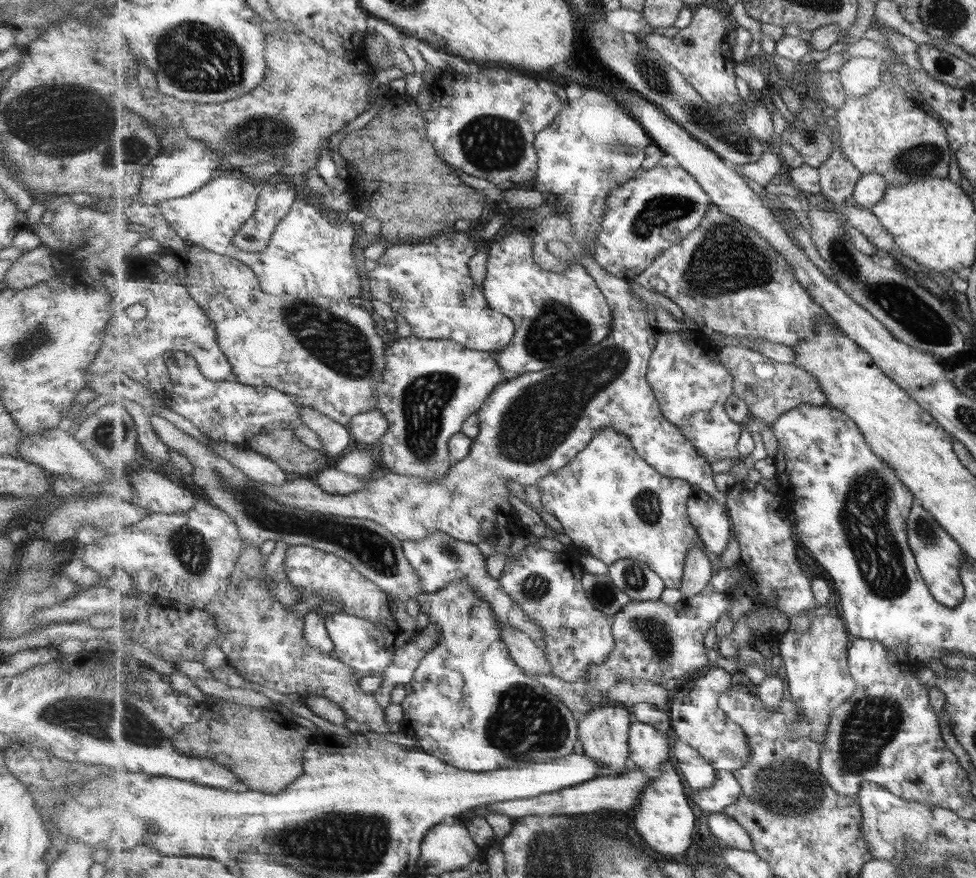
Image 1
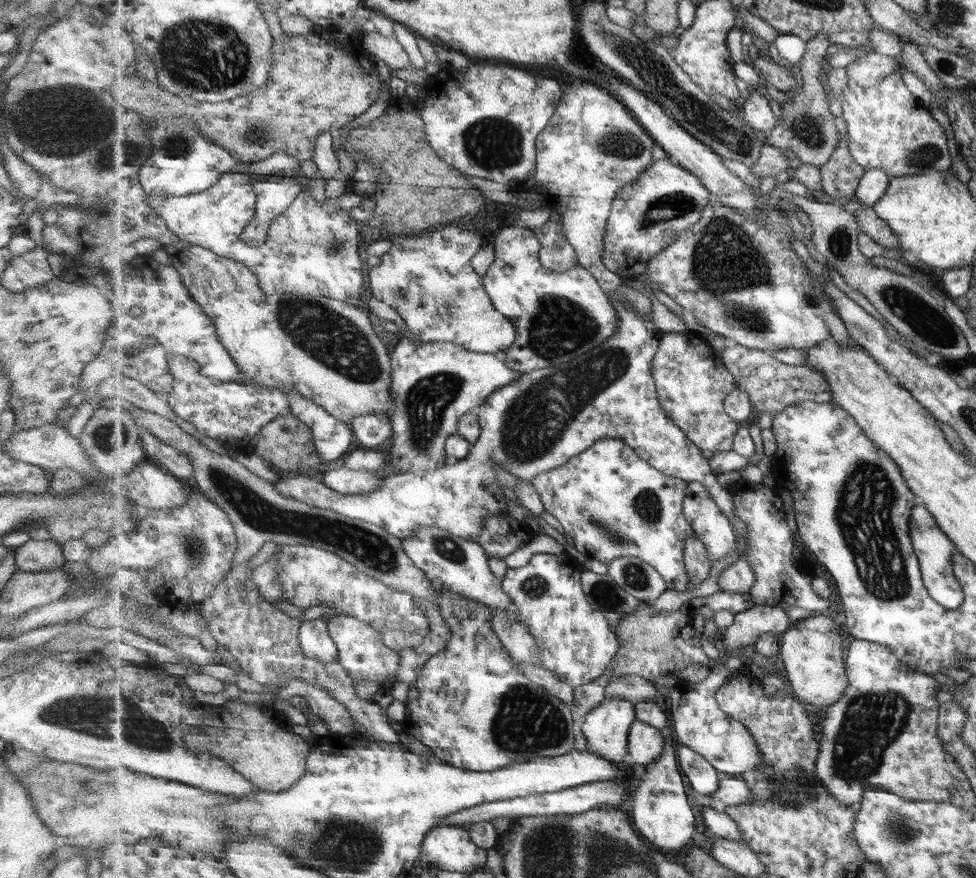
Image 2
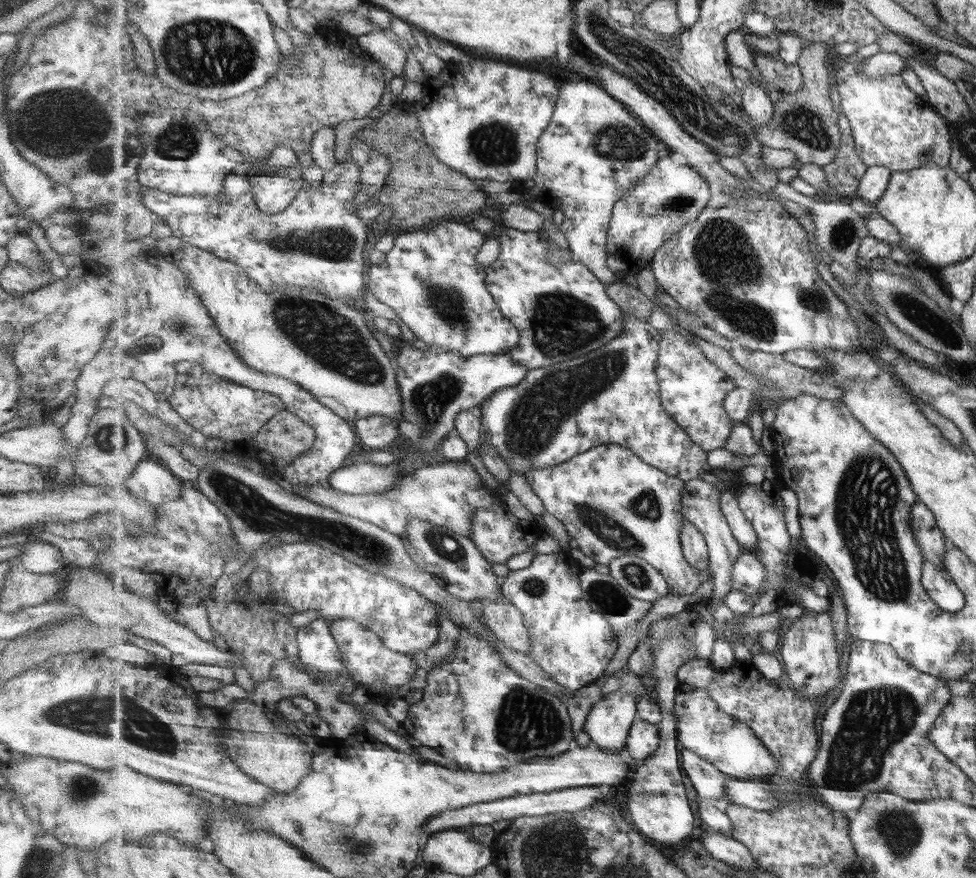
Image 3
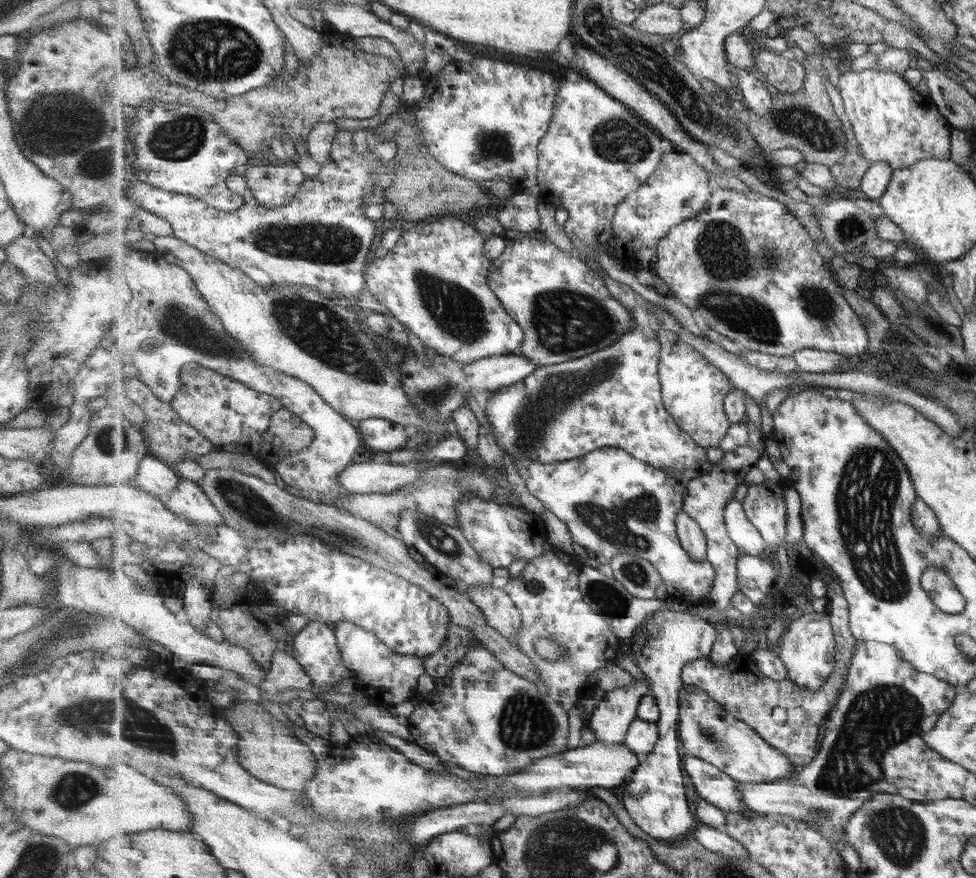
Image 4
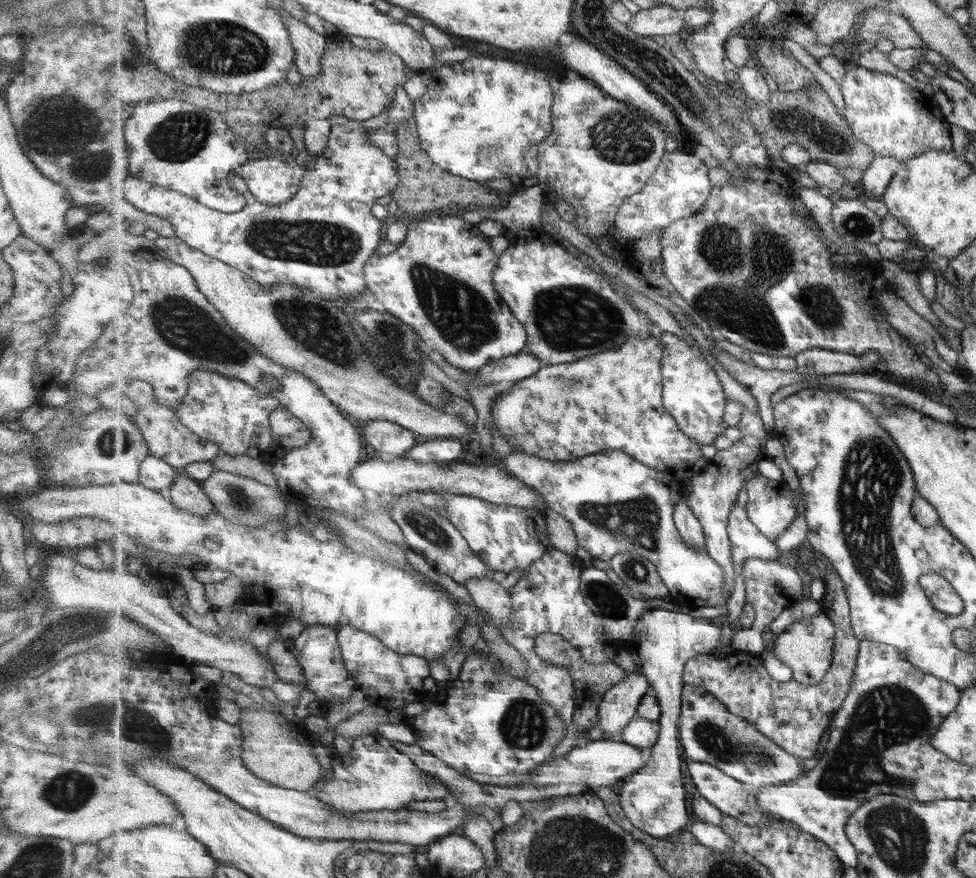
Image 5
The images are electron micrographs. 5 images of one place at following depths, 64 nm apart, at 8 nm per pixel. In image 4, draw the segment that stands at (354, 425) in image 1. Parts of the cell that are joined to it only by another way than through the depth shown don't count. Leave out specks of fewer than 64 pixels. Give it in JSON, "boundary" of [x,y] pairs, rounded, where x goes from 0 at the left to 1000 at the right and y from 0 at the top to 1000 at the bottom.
{"boundary":[[[381,476],[368,481],[367,491],[371,495],[375,509],[380,509],[385,514],[403,515],[415,510],[419,497],[417,487],[406,481]]]}

